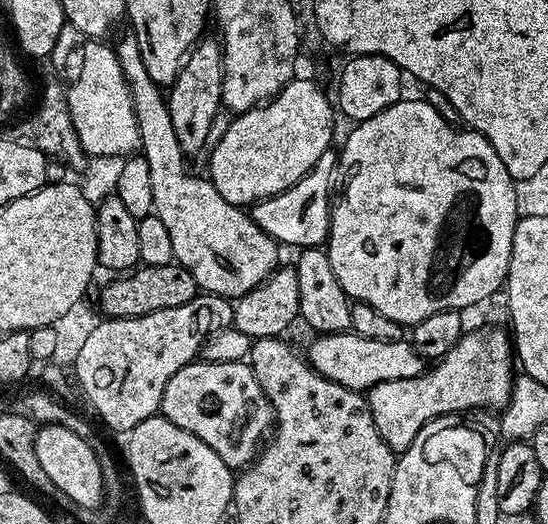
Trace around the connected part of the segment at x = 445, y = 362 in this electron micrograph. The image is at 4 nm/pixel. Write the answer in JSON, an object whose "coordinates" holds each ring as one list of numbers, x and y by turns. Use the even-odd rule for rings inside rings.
{"coordinates":[[485,326,482,330,462,333,460,340,447,352,447,356,436,359,424,374,407,380,391,380,378,386,372,386,367,392,369,411,375,420,375,428,379,428,379,436,395,452,408,448,411,440,428,422,435,418,453,416,456,410,477,410,476,412,497,412,509,402,513,379,515,377,515,351,511,338,497,326]]}

